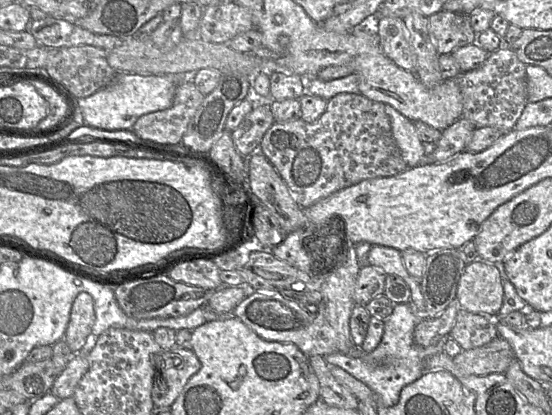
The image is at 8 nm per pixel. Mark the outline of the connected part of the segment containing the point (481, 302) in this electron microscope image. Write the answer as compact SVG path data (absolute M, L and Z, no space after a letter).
M480 258L466 264L458 282L456 299L461 309L471 313L497 315L503 302L498 267Z

